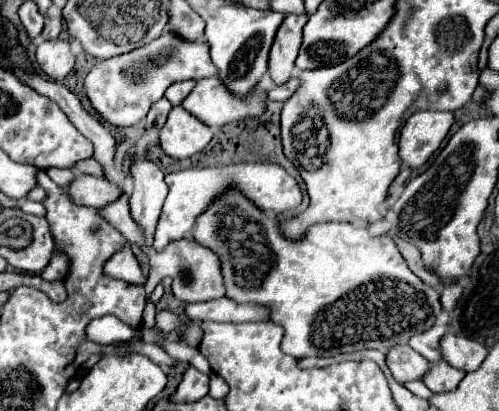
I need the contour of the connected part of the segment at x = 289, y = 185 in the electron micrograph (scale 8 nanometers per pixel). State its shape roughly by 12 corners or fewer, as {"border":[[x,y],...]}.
{"border":[[277,163],[169,173],[155,251],[189,233],[229,189],[275,213],[297,209],[297,181]]}

